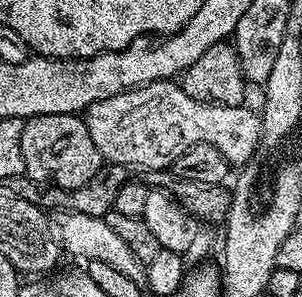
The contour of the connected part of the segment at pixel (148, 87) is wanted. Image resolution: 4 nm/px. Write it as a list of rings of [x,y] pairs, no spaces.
[[[165,80],[135,86],[132,90],[124,90],[118,96],[98,100],[88,107],[83,119],[88,126],[90,138],[94,140],[105,163],[113,166],[137,166],[141,172],[168,170],[175,167],[178,156],[182,156],[186,148],[194,148],[194,144],[214,144],[233,167],[240,168],[253,161],[260,149],[262,118],[257,111],[255,114],[250,106],[218,106],[215,102],[203,102],[186,93],[183,85]]]

